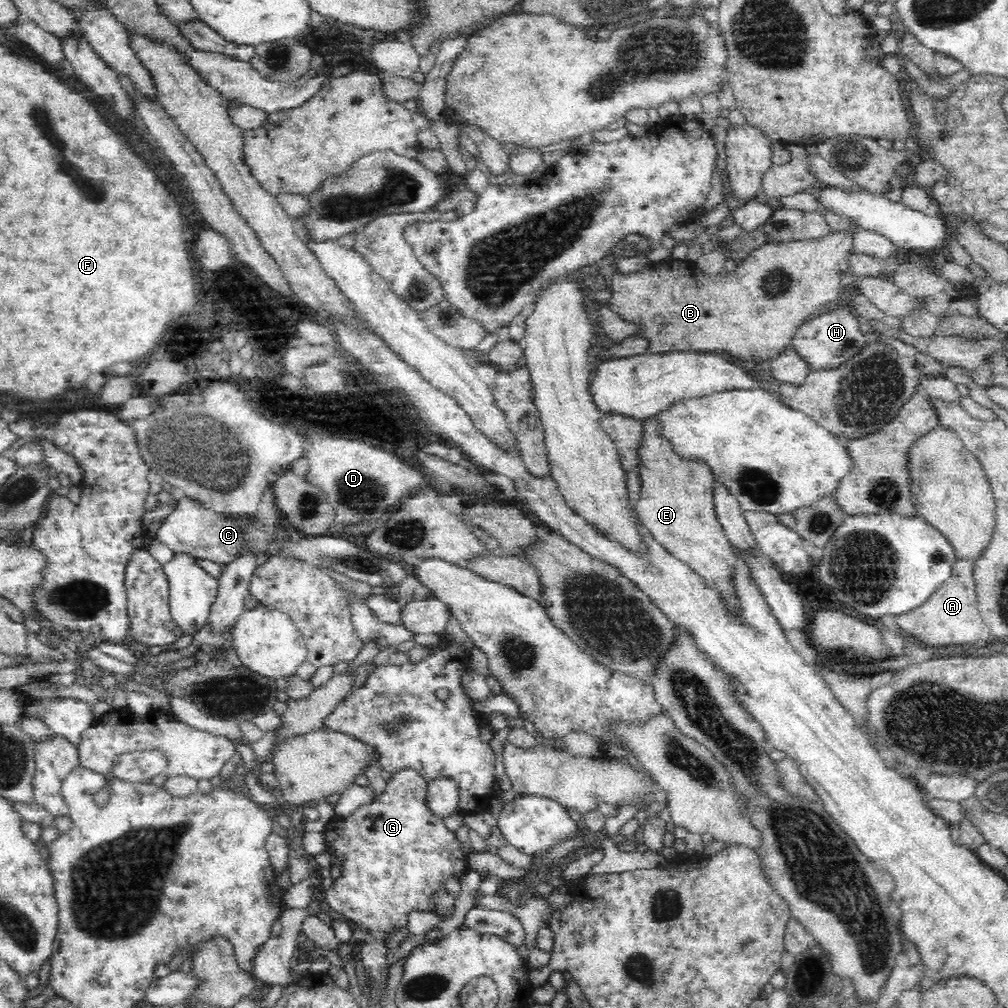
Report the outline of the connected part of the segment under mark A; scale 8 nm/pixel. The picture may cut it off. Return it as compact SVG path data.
M958 559L953 567L952 576L936 590L936 593L924 604L912 611L898 615L896 621L902 631L914 634L928 642L930 646L950 646L950 644L968 644L978 640L992 640L988 626L984 624L977 608L977 595L972 560Z

